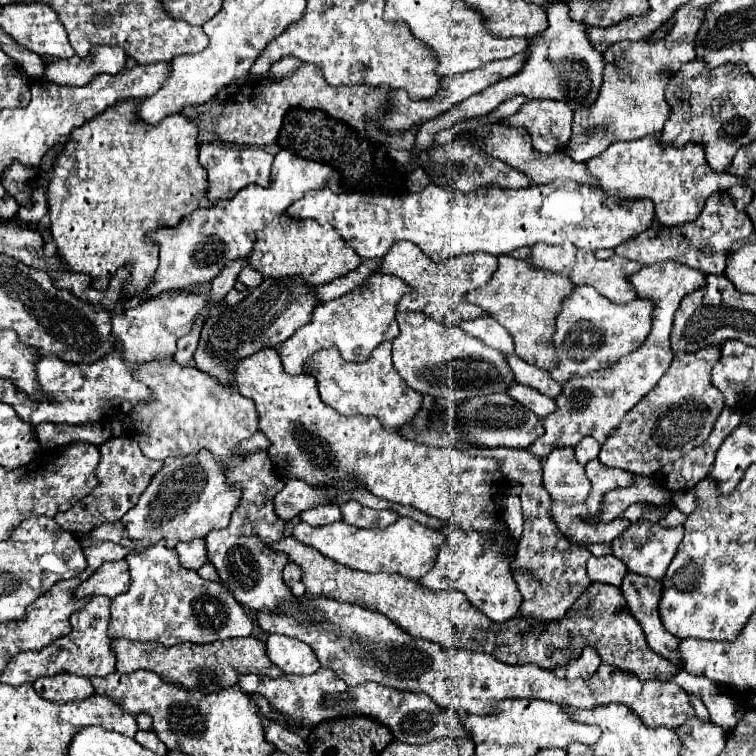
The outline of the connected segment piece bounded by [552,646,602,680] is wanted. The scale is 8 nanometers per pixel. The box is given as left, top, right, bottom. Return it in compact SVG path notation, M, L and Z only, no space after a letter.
M586 646L582 650L582 654L576 658L576 660L570 660L568 664L558 664L552 672L558 676L558 678L592 678L596 672L598 672L598 666L600 666L600 656L594 652L594 648Z

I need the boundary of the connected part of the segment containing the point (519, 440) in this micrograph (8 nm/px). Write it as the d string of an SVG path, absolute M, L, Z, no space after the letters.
M504 392L488 394L488 396L476 396L462 400L456 410L456 420L454 420L454 432L460 430L460 436L464 442L470 442L478 448L528 448L532 440L544 434L544 428L540 424L540 418L512 400Z

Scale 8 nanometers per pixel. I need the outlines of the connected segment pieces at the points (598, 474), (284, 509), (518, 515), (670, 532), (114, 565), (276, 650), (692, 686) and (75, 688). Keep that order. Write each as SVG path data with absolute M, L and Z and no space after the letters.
M598 458L586 464L586 476L592 482L592 492L596 494L604 494L608 490L614 490L616 486L630 486L632 482L636 482L636 474L626 472L626 470L608 468L600 464Z
M292 480L276 494L274 510L276 510L278 518L288 522L294 516L298 516L300 512L304 512L312 506L318 506L318 502L326 504L328 498L332 498L332 496L328 494L326 488L314 488L310 484L304 484L302 480Z
M506 496L504 498L502 516L504 516L504 522L506 522L510 534L514 536L514 540L520 540L524 520L522 520L522 508L520 508L520 498L518 496Z
M634 504L622 514L622 518L628 518L632 524L624 536L620 536L612 542L612 554L626 564L628 572L634 572L640 576L650 576L654 580L662 580L668 564L672 562L672 558L674 558L674 554L682 542L684 528L682 526L662 528L660 524L650 524L642 518L642 508L644 508L642 504L638 504L638 506Z
M116 560L116 562L104 562L80 588L74 590L76 598L86 598L86 596L108 596L114 598L120 592L124 592L130 584L130 574L128 574L128 564L126 560Z
M270 634L266 640L266 654L274 666L284 674L310 674L320 668L316 654L304 642L286 638L282 634Z
M680 668L680 672L676 672L672 680L676 684L680 684L686 692L700 696L710 712L710 718L716 724L720 724L722 728L732 730L736 726L736 720L742 718L744 712L736 708L732 698L724 690L720 690L720 686L716 682L702 678L702 676L692 676L684 668Z
M58 674L58 676L50 676L50 678L40 678L32 686L42 698L58 702L58 704L84 700L94 694L94 688L88 678L72 676L72 674Z

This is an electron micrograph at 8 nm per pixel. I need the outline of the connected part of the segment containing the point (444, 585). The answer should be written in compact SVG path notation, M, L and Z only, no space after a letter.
M456 524L444 526L442 534L446 536L446 542L438 552L436 566L424 574L418 584L428 590L460 590L480 612L484 612L494 622L514 618L522 596L512 578L508 560L500 552L500 544L496 540L486 540L492 536L484 536L474 530L462 530Z

